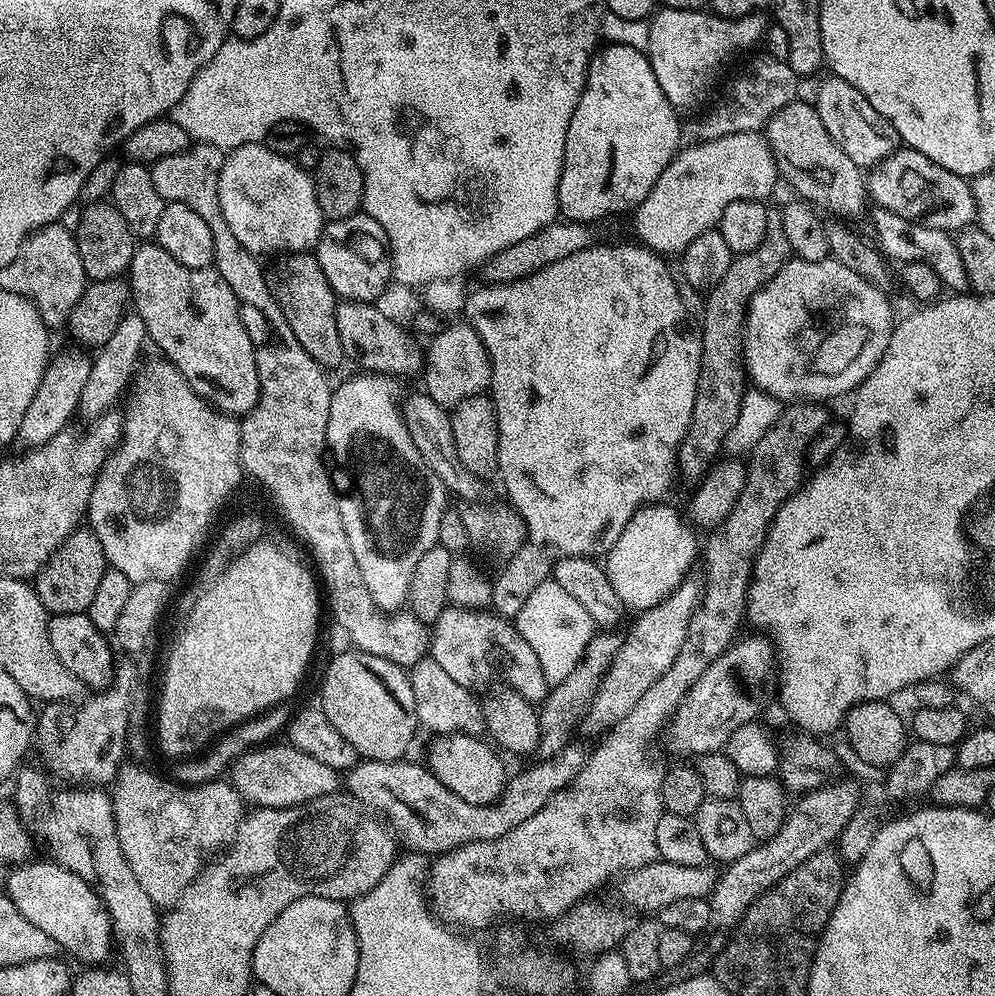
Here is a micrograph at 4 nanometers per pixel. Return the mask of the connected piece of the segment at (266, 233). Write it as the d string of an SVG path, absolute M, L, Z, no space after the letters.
M264 142L246 143L231 149L225 157L222 174L219 175L219 205L222 206L223 217L234 238L255 256L309 251L315 247L326 223L318 206L313 175L295 159L270 150Z

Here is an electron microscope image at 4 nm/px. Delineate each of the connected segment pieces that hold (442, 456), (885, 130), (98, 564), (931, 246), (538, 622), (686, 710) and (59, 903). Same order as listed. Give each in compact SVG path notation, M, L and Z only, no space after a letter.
M417 390L413 396L408 396L405 400L403 397L402 411L406 430L410 430L410 438L414 438L414 446L418 446L418 454L422 454L422 458L428 463L430 470L434 470L434 474L438 474L445 489L453 497L461 496L461 501L479 501L483 497L480 495L484 492L485 481L481 477L475 476L470 470L466 470L466 466L462 466L462 462L458 458L458 450L454 446L454 430L449 409L434 402L434 398L430 398L427 392Z
M831 74L825 77L817 86L814 97L818 118L822 118L822 126L826 126L830 138L834 138L834 142L838 142L842 150L846 150L847 156L861 170L871 170L891 152L897 151L898 137L894 126L890 126L890 122L882 118L882 114L878 114L878 110L874 110L874 106L870 106L870 102L866 102L866 98L858 94L858 90L854 90L854 86L850 86L850 82L842 82L842 78Z
M91 527L77 528L54 550L54 554L34 577L34 587L42 606L50 614L87 613L90 602L94 602L98 582L102 582L102 574L108 567L102 542L98 542Z
M877 207L875 211L872 216L872 232L876 235L874 244L889 261L926 262L934 269L934 274L938 274L945 289L956 294L969 291L966 268L962 266L962 254L958 254L956 241L949 233L925 224L917 224L882 207Z
M553 582L540 584L530 594L521 612L515 616L514 623L522 638L530 642L530 650L538 654L538 666L542 666L542 674L548 679L549 685L562 682L562 678L566 678L566 674L578 666L594 634L594 625L585 607L573 595L566 594L562 586Z
M741 635L718 659L710 662L706 674L690 686L686 698L676 707L666 728L666 740L668 736L676 758L699 758L708 752L721 751L726 738L730 738L738 726L746 726L746 722L759 717L764 683L771 676L773 679L778 657L767 635L752 635L756 636Z
M29 859L15 865L5 882L3 891L18 906L18 914L29 922L34 922L38 930L50 934L50 938L61 949L64 948L72 956L77 956L88 966L100 966L105 963L108 955L113 955L114 941L112 924L104 905L100 903L95 892L78 874L66 870L61 864L51 859Z

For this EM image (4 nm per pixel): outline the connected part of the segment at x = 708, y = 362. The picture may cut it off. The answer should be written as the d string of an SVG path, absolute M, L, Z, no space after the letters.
M779 210L769 211L762 242L758 242L754 250L733 255L726 274L722 274L722 282L707 293L704 328L700 332L700 377L694 398L694 414L676 450L679 475L691 482L703 480L708 469L716 463L744 404L744 317L748 314L748 303L763 284L782 271L791 256L790 241L786 238L786 230L782 230L782 214Z

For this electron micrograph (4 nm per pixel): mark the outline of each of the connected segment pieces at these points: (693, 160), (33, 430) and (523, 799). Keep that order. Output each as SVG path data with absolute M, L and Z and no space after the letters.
M763 131L739 132L738 134L726 134L713 140L701 139L700 144L692 144L681 147L675 158L662 170L658 182L646 194L646 198L634 210L631 217L632 228L636 231L635 239L645 248L653 252L669 254L676 252L682 254L698 234L713 231L719 225L722 218L722 210L730 206L735 200L767 201L767 196L778 185L778 173L774 154L768 145L767 135Z
M71 346L72 348L68 348L65 352L60 352L51 357L49 359L48 365L46 366L46 370L42 374L42 382L38 382L38 390L34 394L34 402L30 402L30 406L26 406L26 414L22 418L22 422L20 423L20 431L18 433L19 443L24 443L24 446L35 446L38 444L46 443L50 438L54 438L60 432L65 431L69 427L68 419L73 415L74 417L77 415L79 406L80 406L80 398L82 396L82 389L86 386L86 378L90 378L90 370L92 369L93 357L89 355L87 351L83 347L80 346Z
M570 742L552 757L537 759L533 768L524 768L517 776L509 775L504 795L492 804L471 804L458 798L438 782L438 778L423 763L411 764L408 758L392 761L357 759L346 772L346 788L369 809L375 810L404 840L411 851L421 854L439 854L464 844L467 840L493 840L502 838L514 826L542 810L558 790L562 790L582 770L586 759L585 749Z

